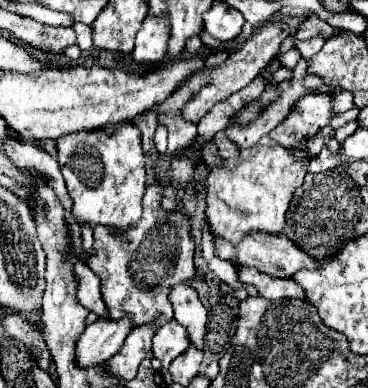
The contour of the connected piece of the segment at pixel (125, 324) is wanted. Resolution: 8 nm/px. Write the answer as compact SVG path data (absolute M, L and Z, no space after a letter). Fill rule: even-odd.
M126 315L120 321L114 319L98 319L96 323L88 325L84 335L80 335L76 343L76 355L80 367L90 367L102 363L116 355L124 345L128 333L132 331L132 317Z

